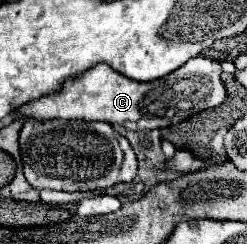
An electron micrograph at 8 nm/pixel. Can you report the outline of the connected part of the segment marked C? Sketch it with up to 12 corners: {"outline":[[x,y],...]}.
{"outline":[[194,57],[140,83],[96,65],[22,117],[160,129],[226,103],[222,67]]}

